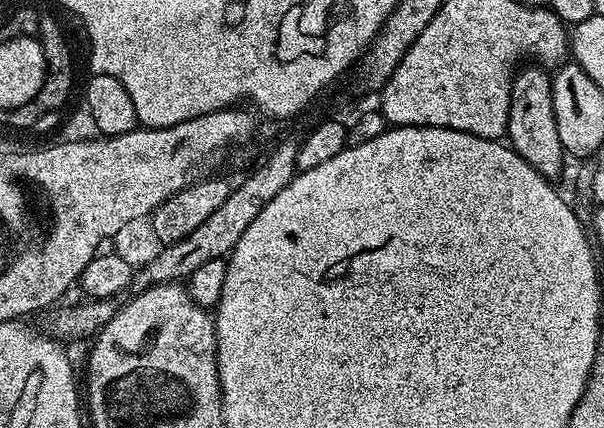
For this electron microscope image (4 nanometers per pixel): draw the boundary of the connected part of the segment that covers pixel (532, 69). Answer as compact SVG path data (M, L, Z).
M524 65L516 72L510 93L507 142L538 173L556 181L564 167L566 152L558 141L558 125L554 121L554 97L549 72L539 65Z

